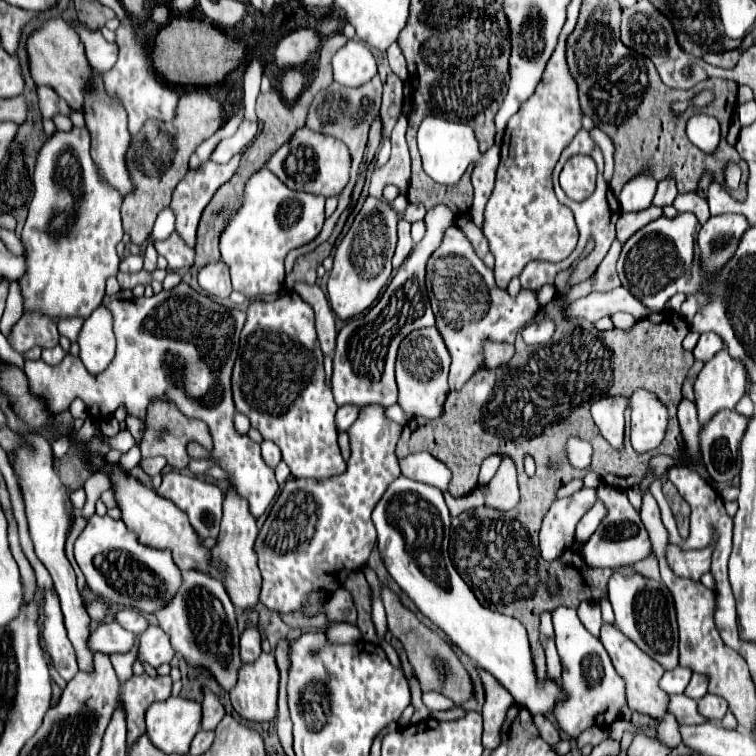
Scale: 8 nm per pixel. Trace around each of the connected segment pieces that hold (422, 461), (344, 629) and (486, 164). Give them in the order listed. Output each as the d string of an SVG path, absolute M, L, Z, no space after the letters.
M415 453L407 459L401 459L401 473L409 479L415 479L419 483L427 483L437 487L439 491L447 491L447 485L451 481L451 471L445 463L435 459L429 453Z
M349 623L331 625L325 633L327 633L327 639L329 639L331 643L355 643L355 641L359 641L359 637L361 637L357 625L349 625Z
M493 145L487 153L479 155L479 159L475 161L475 169L471 173L471 181L475 187L475 199L473 199L469 213L471 213L471 219L477 227L481 227L485 201L489 199L489 193L493 191L497 165L499 165L499 145Z

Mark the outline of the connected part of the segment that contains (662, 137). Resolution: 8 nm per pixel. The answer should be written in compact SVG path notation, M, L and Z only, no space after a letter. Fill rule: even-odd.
M613 41L609 45L609 65L605 69L577 69L577 87L579 87L579 103L587 117L593 119L595 127L605 131L615 147L615 173L609 183L613 193L621 191L621 185L629 181L627 177L633 173L639 173L643 167L653 169L653 177L657 181L663 181L667 177L673 177L677 181L677 191L697 191L697 185L703 177L703 173L713 175L713 183L723 183L723 169L727 161L741 163L739 153L727 145L725 133L731 121L733 107L737 105L737 85L733 81L723 79L705 79L699 85L695 85L689 91L683 89L671 89L667 87L655 65L649 65L649 59L629 59L629 47L619 45L619 41ZM701 91L713 93L713 103L703 109L689 109L681 117L675 117L669 109L673 101L689 101ZM689 113L707 113L719 119L723 139L719 147L713 153L703 153L699 147L695 147L687 135L685 135L685 123L689 119Z

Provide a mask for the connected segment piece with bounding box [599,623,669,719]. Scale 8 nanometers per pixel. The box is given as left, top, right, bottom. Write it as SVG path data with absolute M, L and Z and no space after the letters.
M603 623L601 627L601 635L599 635L603 647L607 649L611 661L613 661L613 667L615 671L625 679L627 683L627 705L631 711L641 711L641 713L647 713L655 719L661 719L665 715L665 701L669 695L665 695L661 689L659 689L659 679L661 675L665 673L665 669L653 661L649 655L645 655L627 635L623 635L615 625L609 625L609 623Z

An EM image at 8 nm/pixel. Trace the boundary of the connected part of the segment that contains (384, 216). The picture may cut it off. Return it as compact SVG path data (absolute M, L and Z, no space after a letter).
M371 195L365 199L361 211L355 215L353 225L349 227L347 235L341 239L341 243L335 249L333 269L331 269L329 281L327 281L329 303L331 303L331 309L335 311L335 315L339 319L343 319L343 321L353 319L353 317L361 315L363 311L367 311L373 305L373 301L379 297L381 289L387 285L387 281L391 277L391 257L393 257L393 251L395 251L395 245L397 245L397 223L401 219L413 223L413 221L421 221L423 217L425 217L425 207L421 203L409 203L407 209L403 213L399 213L385 199L377 199L377 197L371 197Z

